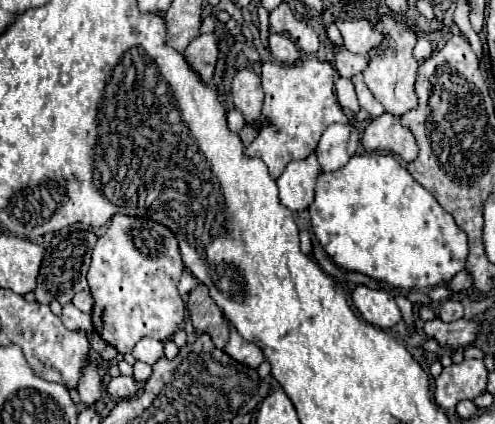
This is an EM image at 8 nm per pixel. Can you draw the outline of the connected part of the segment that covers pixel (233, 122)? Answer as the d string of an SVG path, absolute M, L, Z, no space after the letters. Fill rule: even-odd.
M229 111L227 113L227 123L229 123L229 129L233 131L233 133L239 133L243 127L245 127L245 119L243 119L243 115L239 113L239 111Z

